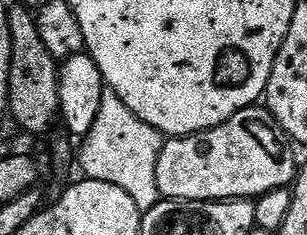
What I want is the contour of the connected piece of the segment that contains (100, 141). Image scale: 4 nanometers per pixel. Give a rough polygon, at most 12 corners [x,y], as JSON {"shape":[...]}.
{"shape":[[115,93],[101,99],[77,169],[139,210],[161,199],[164,140]]}

